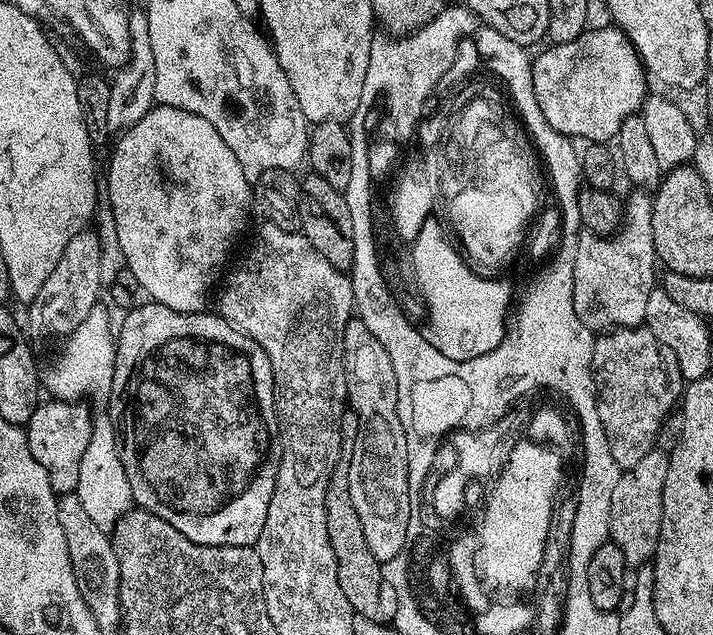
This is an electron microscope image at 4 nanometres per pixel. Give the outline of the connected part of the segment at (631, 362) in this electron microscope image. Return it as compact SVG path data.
M641 326L639 328L614 328L603 334L595 337L592 345L592 380L596 384L596 394L598 406L598 418L602 418L602 430L606 430L606 438L610 442L610 454L614 454L614 462L618 462L618 466L621 470L635 466L640 459L646 458L646 454L650 454L654 451L658 444L658 437L660 434L660 425L673 415L674 409L672 408L681 403L684 389L686 387L686 381L684 375L680 373L680 367L678 366L678 358L674 358L674 350L664 348L662 342L658 342L658 338L654 338L654 334L647 326Z

